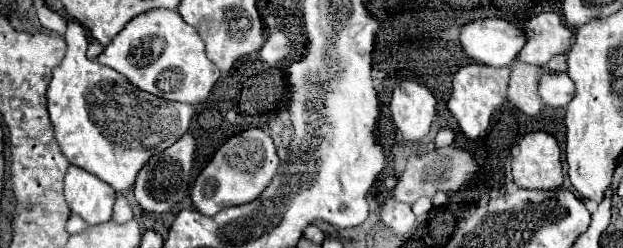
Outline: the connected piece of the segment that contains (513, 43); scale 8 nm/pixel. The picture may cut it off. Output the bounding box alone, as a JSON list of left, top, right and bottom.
[461,19,523,67]

